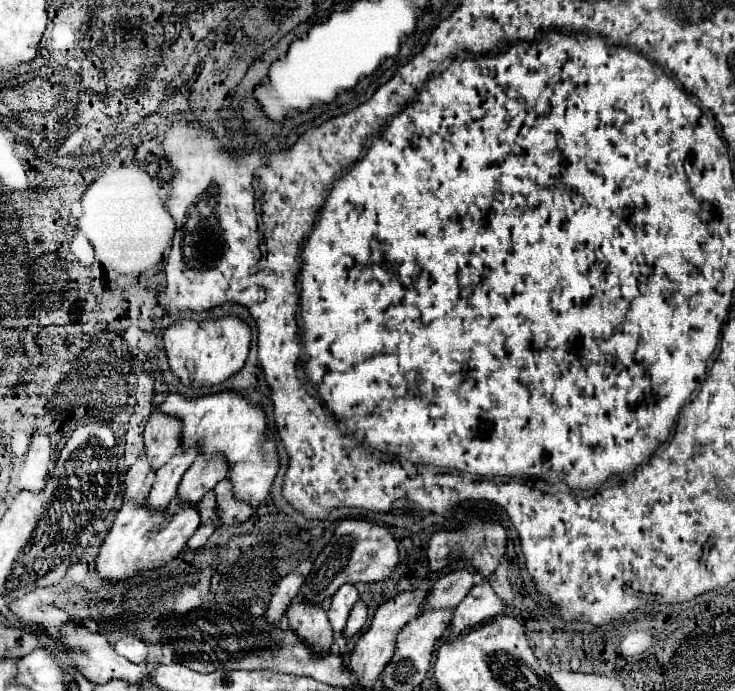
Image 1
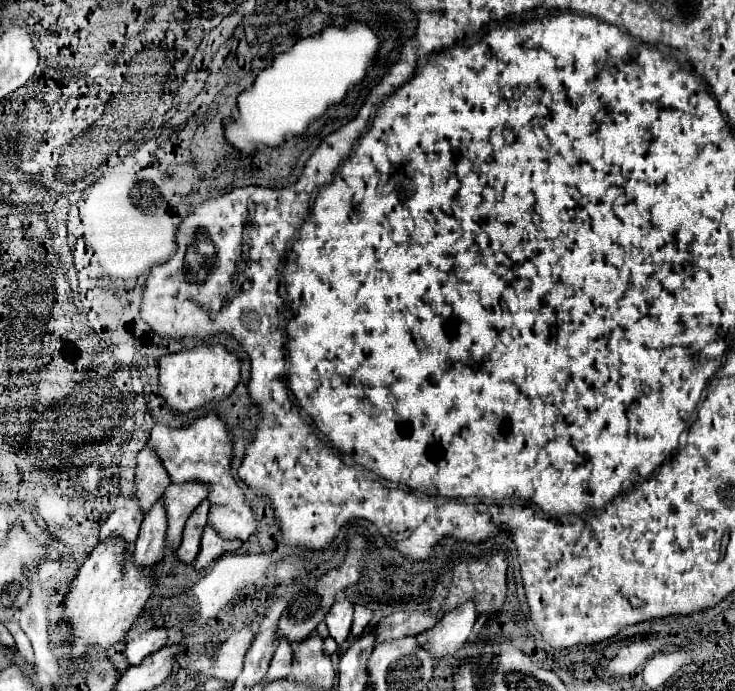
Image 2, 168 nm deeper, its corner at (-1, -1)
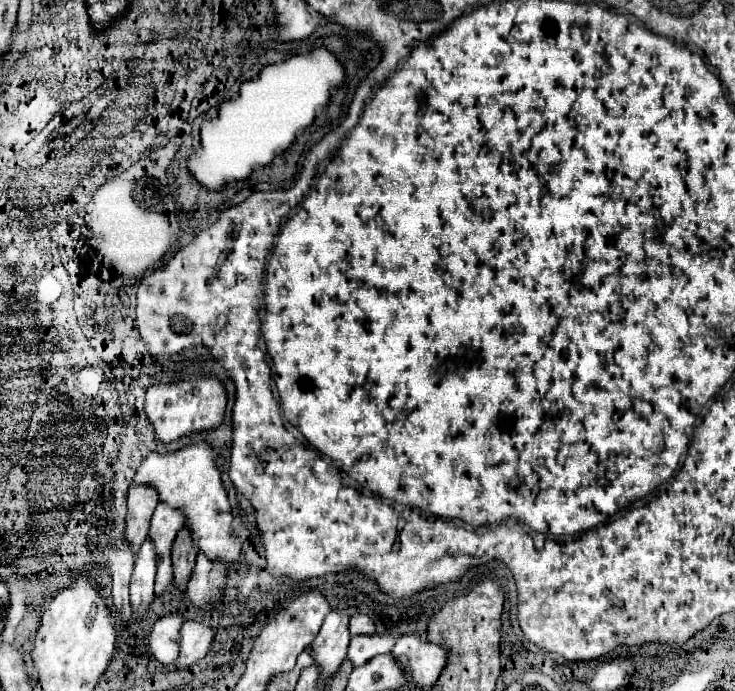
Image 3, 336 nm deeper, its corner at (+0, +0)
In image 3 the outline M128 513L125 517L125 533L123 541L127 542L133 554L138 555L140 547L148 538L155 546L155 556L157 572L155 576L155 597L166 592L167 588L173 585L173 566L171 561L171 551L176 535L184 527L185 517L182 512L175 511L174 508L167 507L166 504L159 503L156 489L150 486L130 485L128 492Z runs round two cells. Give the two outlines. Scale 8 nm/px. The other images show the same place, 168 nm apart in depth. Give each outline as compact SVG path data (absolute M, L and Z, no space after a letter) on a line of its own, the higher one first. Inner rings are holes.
M130 485L127 495L128 513L125 517L123 541L127 542L133 554L138 555L140 547L148 539L150 523L159 498L156 489L150 486Z
M158 503L150 528L148 538L155 546L157 572L155 576L155 597L166 592L173 585L173 566L171 551L176 535L184 527L185 517L182 512Z

